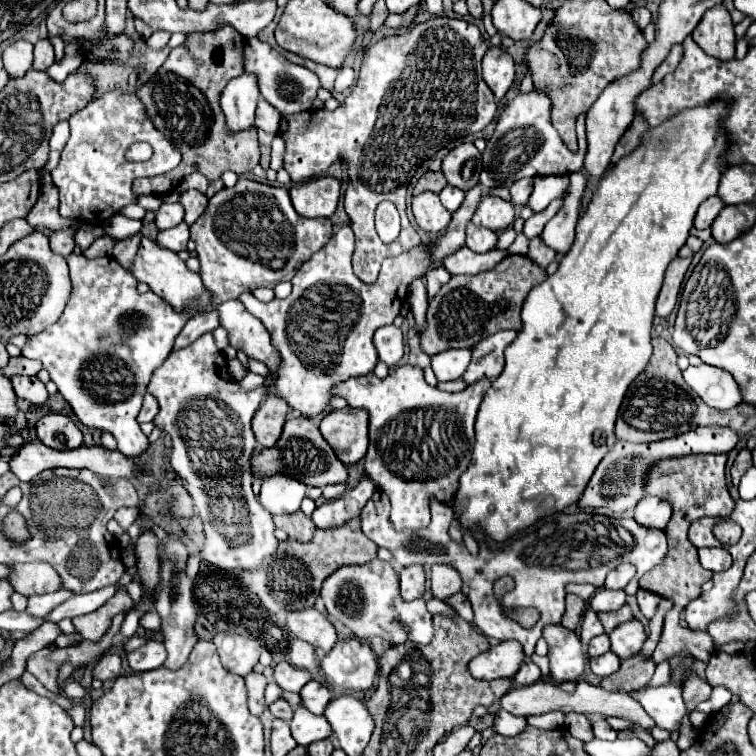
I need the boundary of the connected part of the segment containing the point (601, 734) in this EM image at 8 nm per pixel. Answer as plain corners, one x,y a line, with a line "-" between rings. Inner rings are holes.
595,722
593,732
595,732
595,738
599,738
599,740
615,740
617,738
617,732
607,722

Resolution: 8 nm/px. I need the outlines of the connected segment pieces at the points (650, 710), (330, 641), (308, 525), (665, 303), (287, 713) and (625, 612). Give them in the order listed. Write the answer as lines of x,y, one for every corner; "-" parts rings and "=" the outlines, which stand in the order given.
673,682
659,686
659,688
643,688
631,694
645,712
655,720
659,728
665,728
669,732
679,732
683,726
683,720
689,716
687,704
683,702
681,688
=
315,608
295,610
287,616
287,628
297,638
329,652
337,642
337,632
329,618
=
299,510
297,514
289,514
289,516
273,516
275,526
285,530
291,538
299,540
299,542
309,542
317,530
317,526
=
675,258
667,272
665,272
665,280
661,286
661,292
657,296
657,304
655,304
655,316
659,318
667,318
671,314
671,310
675,308
677,302
677,294
681,288
681,282
685,278
685,272
691,264
691,258
=
283,698
275,700
275,702
269,706
269,710
271,710
271,714
273,714
275,718
281,718
281,720
291,720
291,714
293,714
293,708
291,708
=
627,604
623,608
615,610
615,612
599,612
597,616
599,616
599,620
601,620
603,628
605,628
605,634
611,634
619,624
623,624
623,622
627,622
627,620
633,618
633,614
631,614
631,610
629,610

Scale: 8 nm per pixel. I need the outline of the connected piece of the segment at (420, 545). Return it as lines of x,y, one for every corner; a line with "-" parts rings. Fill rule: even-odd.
375,488
375,494
369,498
367,506
361,512
363,532
369,540
373,540
379,548
387,548
393,552
395,562
399,566
423,564
433,566
447,562
457,568
463,580
463,594
469,598
475,612
475,626
481,634
497,638
497,640
517,640
523,646
525,658
531,658
537,640
541,638
541,630
547,624
559,624
565,612
565,584
583,582
593,584
595,588
603,588
607,572
621,562
631,562
637,568
637,576
627,588
627,594
635,594
639,590
639,578
657,566
667,554
667,538
663,530
647,530
639,526
633,518
607,518
603,514
577,512
577,514
555,514
541,528
521,536
513,544
505,546
505,550
489,550
481,546
477,556
471,556
465,546
459,546
451,540
447,528
453,518
449,506
431,500
431,524
425,530
403,530
395,532
389,524
389,508
391,502
387,494
-
501,576
511,576
515,580
515,588
507,592
501,602
493,592
493,584
-
515,608
537,608
539,620
535,626
525,628
511,616
507,610

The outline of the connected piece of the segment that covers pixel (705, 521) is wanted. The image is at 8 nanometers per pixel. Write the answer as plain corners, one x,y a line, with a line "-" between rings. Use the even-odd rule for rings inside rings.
701,518
701,520
695,520
689,528
689,540
697,546
697,548
703,548
703,546
709,546
709,548
717,548
719,542
717,538
713,536
713,526
715,526
715,518

